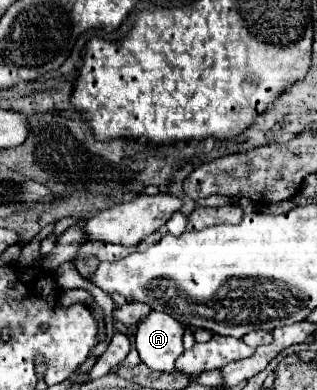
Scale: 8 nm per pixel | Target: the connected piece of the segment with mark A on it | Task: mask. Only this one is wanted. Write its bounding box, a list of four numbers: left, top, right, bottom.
[136,311,184,373]

